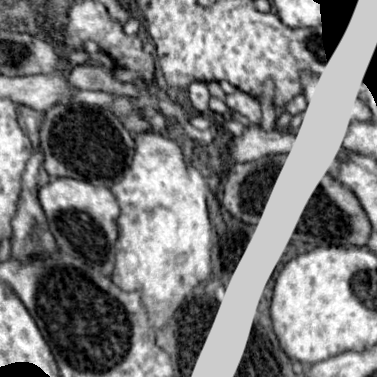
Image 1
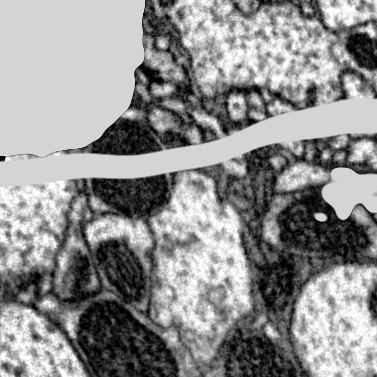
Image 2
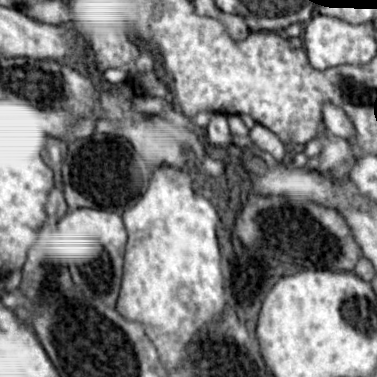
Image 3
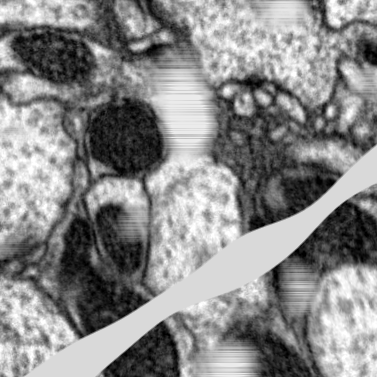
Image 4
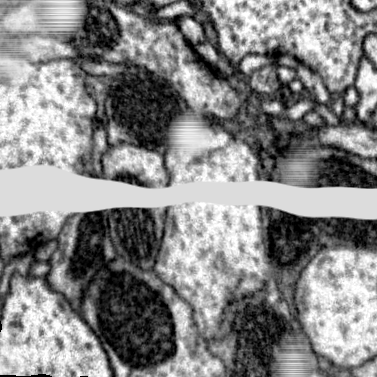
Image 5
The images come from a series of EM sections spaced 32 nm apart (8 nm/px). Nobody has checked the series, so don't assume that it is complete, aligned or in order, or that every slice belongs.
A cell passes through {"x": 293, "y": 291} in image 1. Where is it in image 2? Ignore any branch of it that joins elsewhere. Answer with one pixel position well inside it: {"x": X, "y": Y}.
{"x": 351, "y": 325}

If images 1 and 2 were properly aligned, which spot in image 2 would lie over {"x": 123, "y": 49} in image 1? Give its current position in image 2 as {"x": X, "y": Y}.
{"x": 156, "y": 64}

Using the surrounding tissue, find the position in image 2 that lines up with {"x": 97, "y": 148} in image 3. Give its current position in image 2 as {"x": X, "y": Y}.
{"x": 118, "y": 134}

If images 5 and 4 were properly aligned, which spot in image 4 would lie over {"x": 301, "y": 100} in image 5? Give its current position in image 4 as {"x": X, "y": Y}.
{"x": 282, "y": 122}

